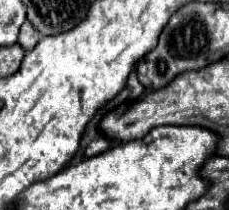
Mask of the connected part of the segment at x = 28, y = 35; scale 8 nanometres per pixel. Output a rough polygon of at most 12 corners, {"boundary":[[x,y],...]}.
{"boundary":[[22,24],[18,44],[26,52],[38,44],[42,36],[30,26]]}

